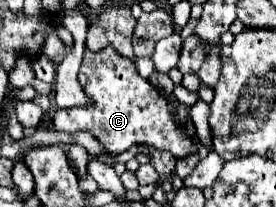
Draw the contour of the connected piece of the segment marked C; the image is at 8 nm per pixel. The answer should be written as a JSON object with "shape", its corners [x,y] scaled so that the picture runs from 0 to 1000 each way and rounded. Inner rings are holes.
{"shape":[[[380,232],[366,251],[315,242],[286,338],[286,396],[308,454],[344,483],[344,512],[207,531],[192,570],[207,628],[315,628],[409,754],[467,725],[482,696],[562,705],[569,725],[620,734],[634,763],[670,763],[714,734],[714,705],[670,628],[670,589],[634,580],[627,522],[605,512],[605,464],[591,464],[562,415],[496,357],[482,290],[431,271],[402,232]]]}

